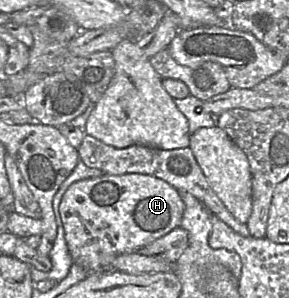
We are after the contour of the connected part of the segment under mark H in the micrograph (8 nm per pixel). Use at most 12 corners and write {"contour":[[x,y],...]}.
{"contour":[[148,174],[71,184],[59,205],[73,263],[180,227],[180,192]]}

